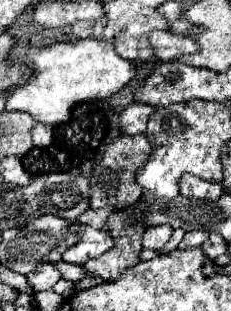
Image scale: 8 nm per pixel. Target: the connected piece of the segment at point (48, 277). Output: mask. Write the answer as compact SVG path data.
M42 263L38 269L28 273L28 281L36 293L44 291L44 289L52 289L54 283L58 283L60 279L62 279L62 275L56 269L56 265L52 265L52 263Z

